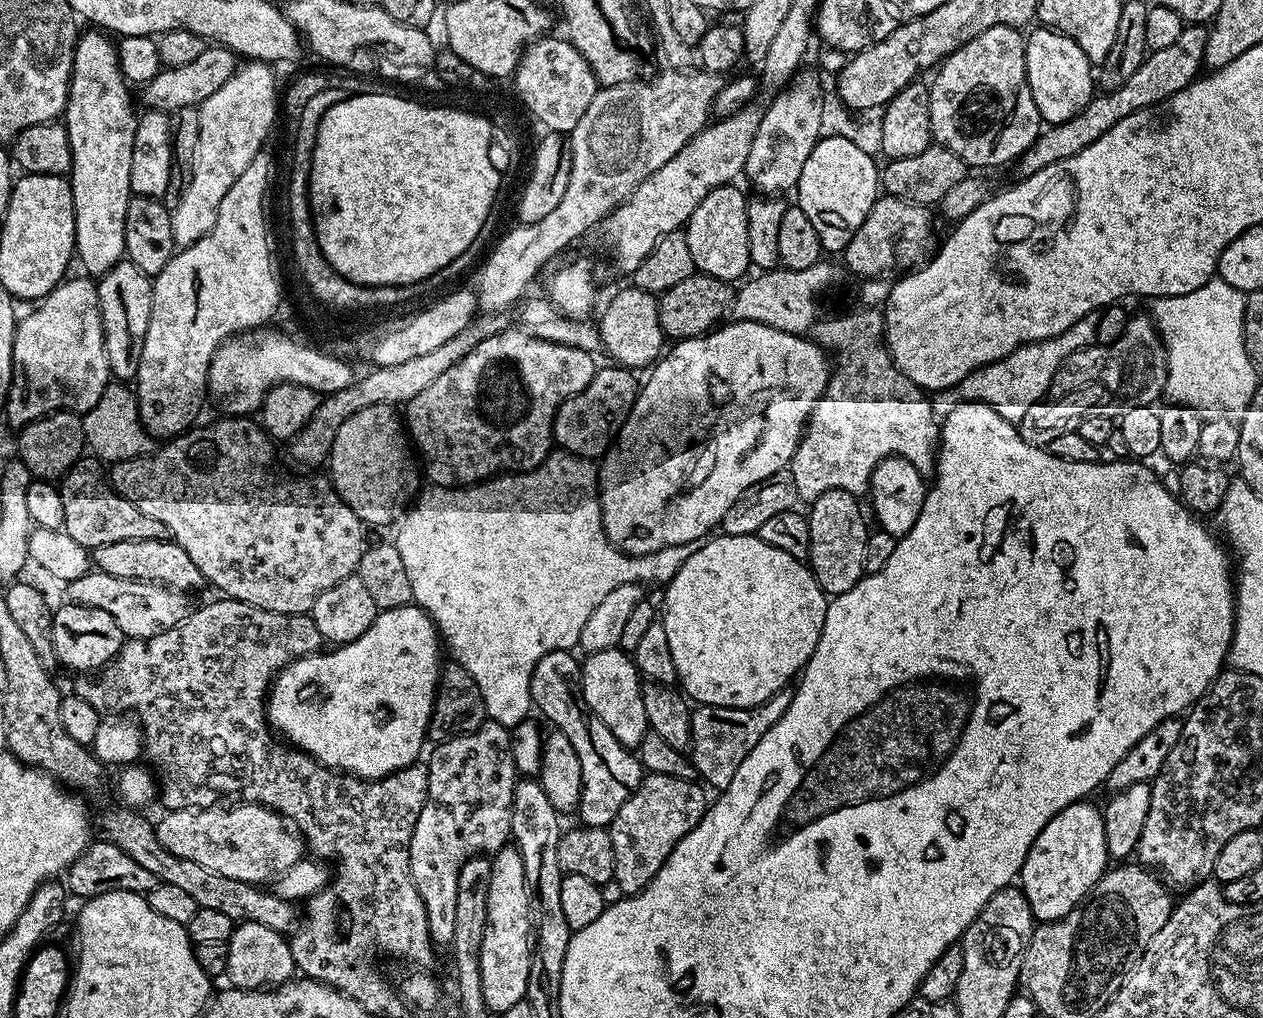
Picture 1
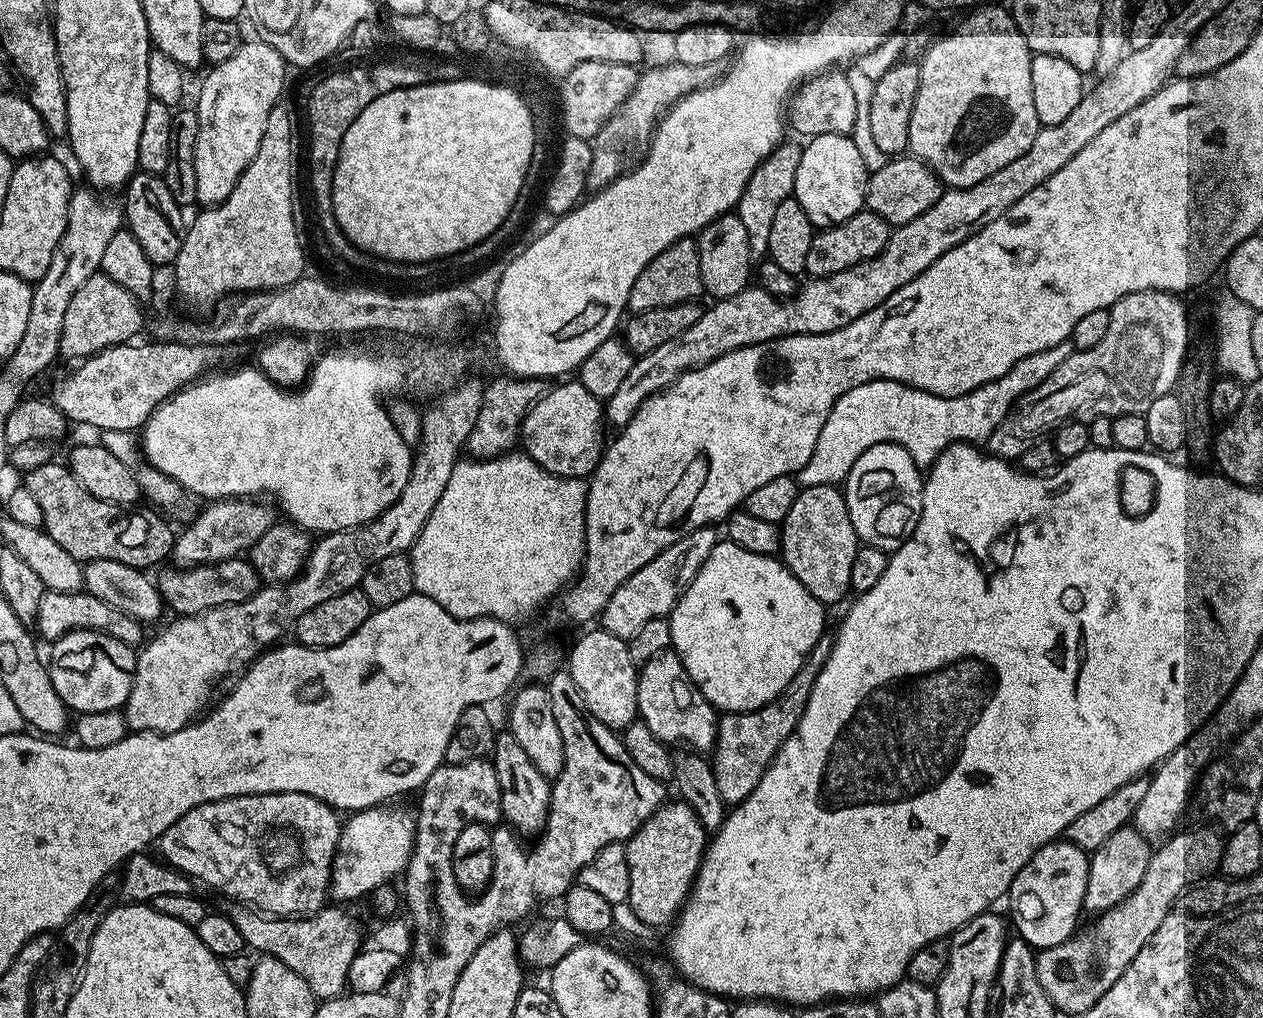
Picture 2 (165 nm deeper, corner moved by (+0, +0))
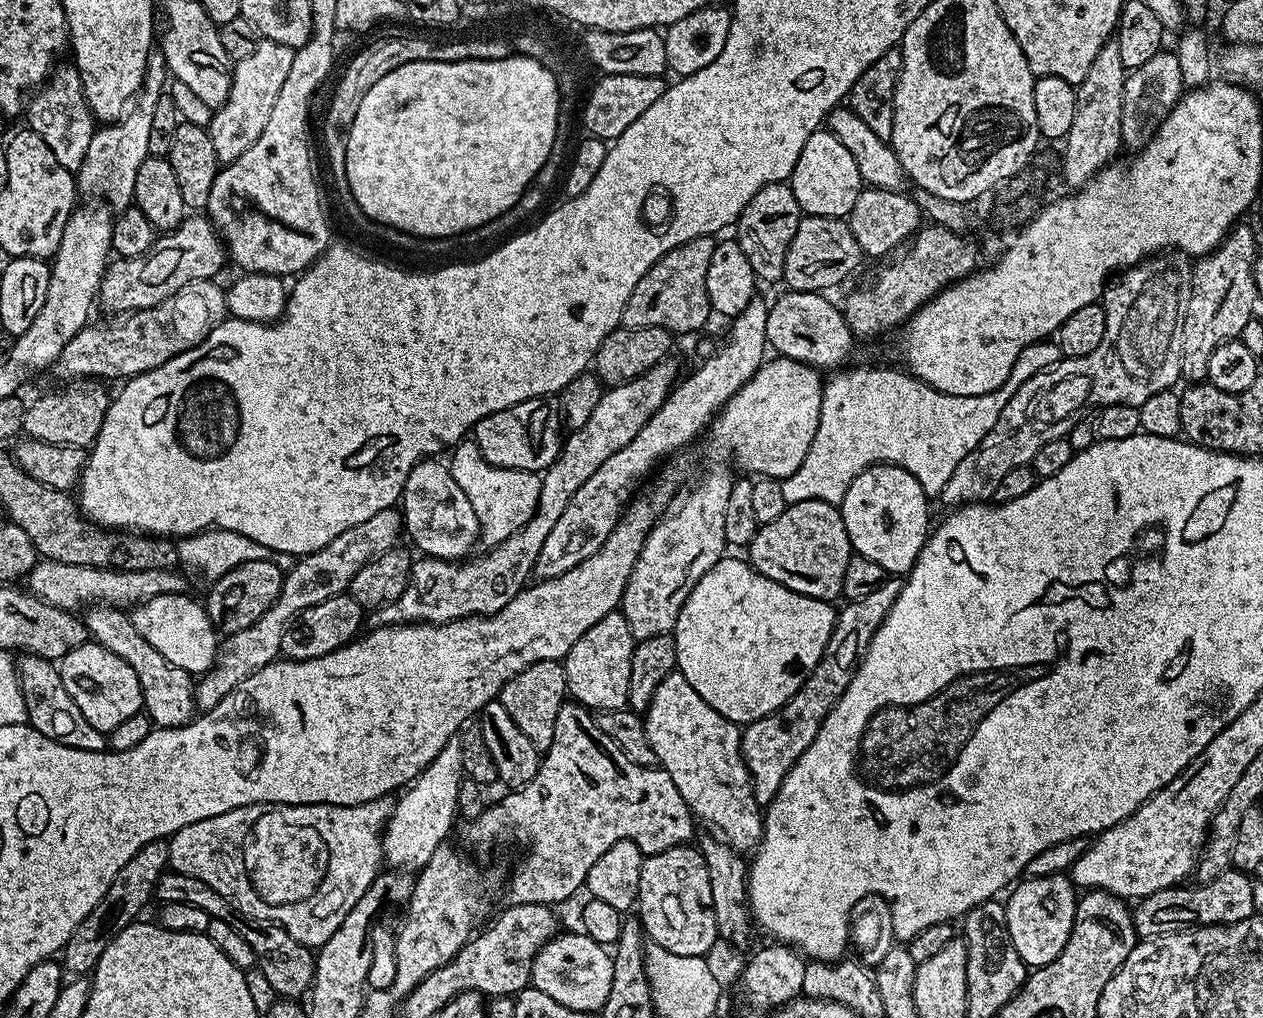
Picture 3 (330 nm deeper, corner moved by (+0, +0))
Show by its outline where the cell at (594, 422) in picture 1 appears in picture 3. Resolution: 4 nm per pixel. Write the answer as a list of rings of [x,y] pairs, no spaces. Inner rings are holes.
[[[539,396],[526,402],[518,402],[506,410],[498,410],[476,423],[474,439],[482,458],[499,468],[513,468],[523,472],[542,474],[558,458],[562,443],[562,413],[551,399]]]

